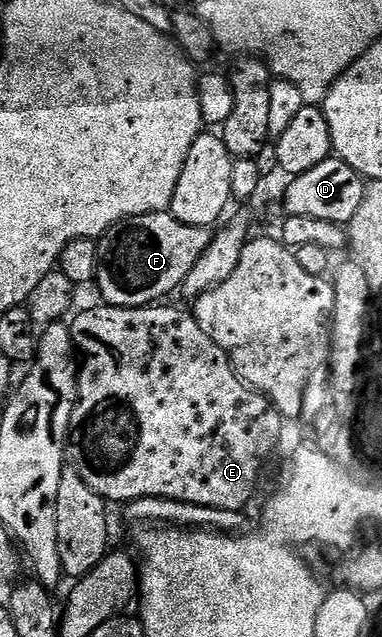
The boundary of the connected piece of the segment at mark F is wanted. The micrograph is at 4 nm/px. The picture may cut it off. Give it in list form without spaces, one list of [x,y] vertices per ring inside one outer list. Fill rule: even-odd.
[[[171,212],[166,213],[146,213],[145,215],[137,215],[136,217],[127,217],[123,221],[119,221],[113,227],[109,227],[103,232],[102,237],[97,241],[97,265],[95,267],[94,284],[99,285],[99,293],[104,302],[109,305],[120,305],[121,307],[129,307],[130,309],[139,309],[142,305],[150,305],[159,303],[164,300],[166,293],[171,293],[180,288],[185,279],[185,275],[189,275],[189,271],[193,271],[193,263],[197,263],[197,259],[201,259],[201,255],[205,255],[205,247],[209,247],[213,233],[210,228],[200,227],[198,225],[186,225],[177,220]]]

